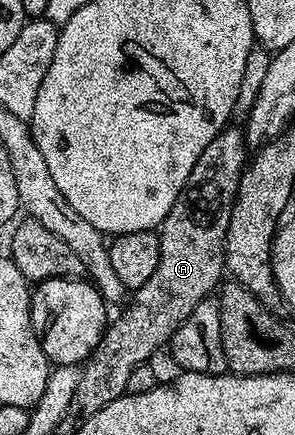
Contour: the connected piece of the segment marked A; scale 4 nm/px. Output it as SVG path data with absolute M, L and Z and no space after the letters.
M242 127L224 128L213 142L209 142L209 146L205 146L205 154L197 158L197 166L193 166L189 174L189 182L185 182L177 202L173 202L173 210L169 210L157 229L161 242L157 270L153 270L145 286L134 289L131 305L129 300L122 309L123 316L116 320L114 317L113 322L108 323L103 340L82 369L71 403L72 417L86 418L97 414L97 410L124 395L129 374L133 374L139 364L148 363L152 359L150 356L162 344L164 347L185 318L193 314L197 302L220 287L225 276L223 255L229 218L239 189L239 177L243 175L248 160L249 148Z

